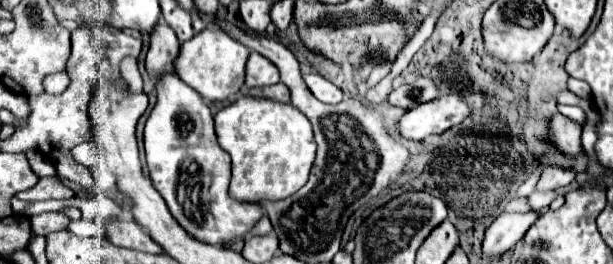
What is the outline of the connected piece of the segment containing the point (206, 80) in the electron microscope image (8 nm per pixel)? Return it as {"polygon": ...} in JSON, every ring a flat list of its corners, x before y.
{"polygon":[[206,28,194,38,180,44,180,52,174,60,176,76,194,88,206,102,228,100,230,96,238,94,244,84,244,66,248,60,248,48,228,36,220,28]]}

